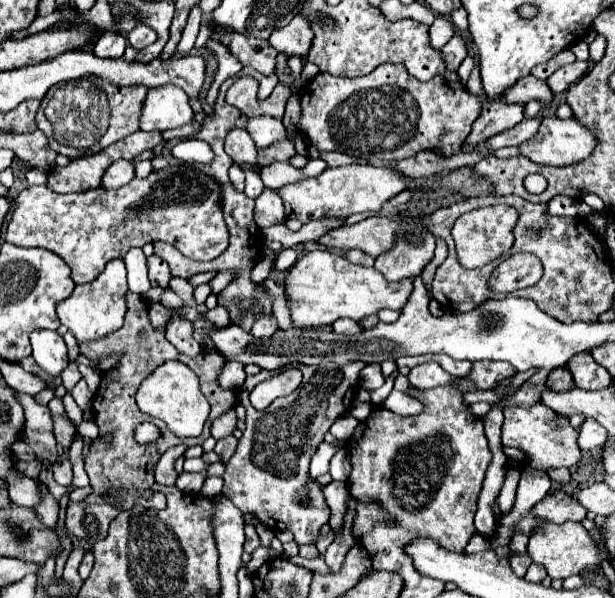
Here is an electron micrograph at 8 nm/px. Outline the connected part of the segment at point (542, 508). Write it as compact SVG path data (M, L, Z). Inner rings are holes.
M557 491L553 495L545 495L533 509L531 513L515 525L517 531L523 531L531 535L531 531L539 525L539 519L555 521L555 523L565 523L565 521L583 521L587 517L585 507L571 499L567 493Z

